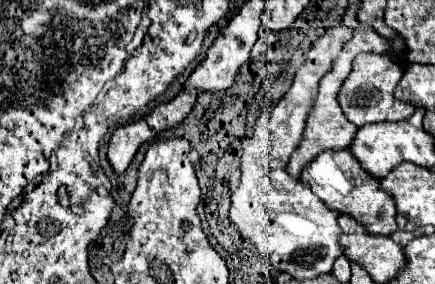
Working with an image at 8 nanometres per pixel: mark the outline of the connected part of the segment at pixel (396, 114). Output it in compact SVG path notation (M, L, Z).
M360 53L352 61L352 71L344 85L338 91L338 103L348 117L350 123L356 127L368 125L368 123L382 123L382 121L406 121L412 113L414 107L410 103L402 103L394 99L394 87L398 85L404 69L390 61L386 55L378 53Z

